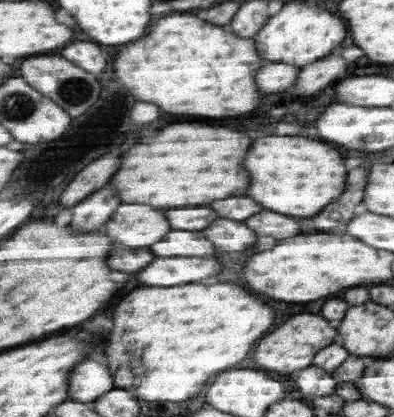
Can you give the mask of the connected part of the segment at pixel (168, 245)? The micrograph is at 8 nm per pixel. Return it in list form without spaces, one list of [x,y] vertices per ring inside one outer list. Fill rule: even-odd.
[[[170,231],[158,245],[150,245],[150,251],[156,257],[208,257],[214,253],[214,247],[200,231]]]

